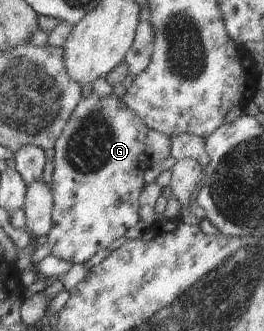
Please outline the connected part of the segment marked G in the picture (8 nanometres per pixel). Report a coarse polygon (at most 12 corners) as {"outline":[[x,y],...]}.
{"outline":[[78,102],[53,147],[52,255],[85,263],[139,221],[144,121]]}

